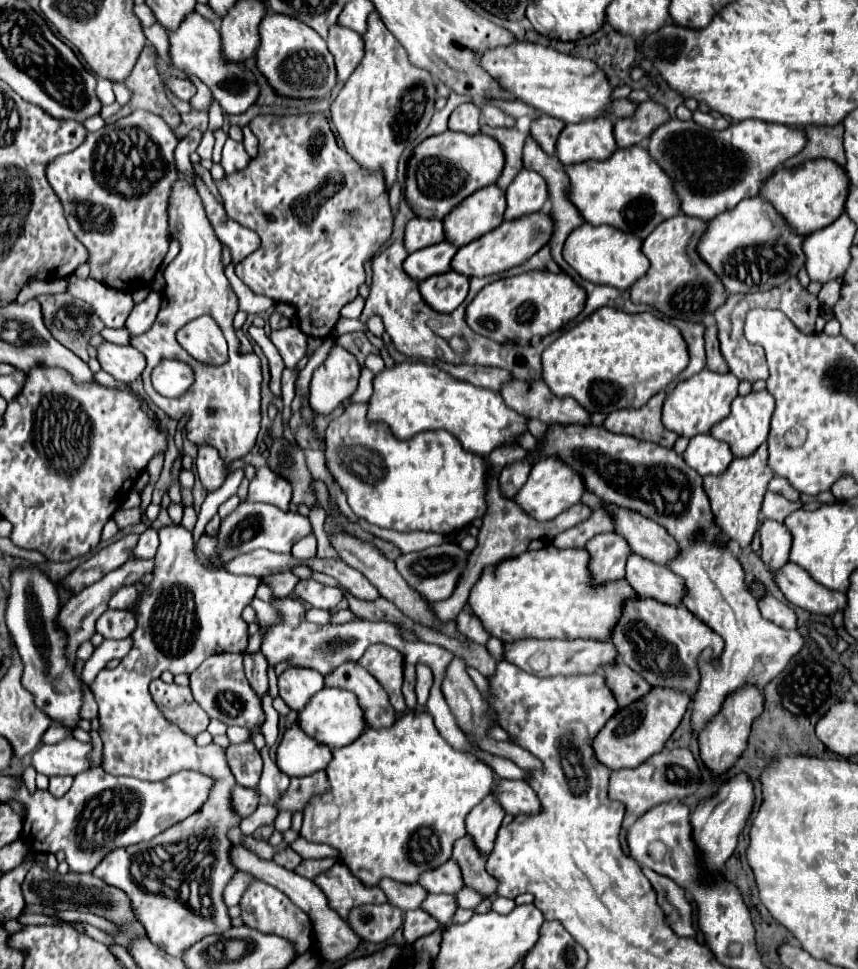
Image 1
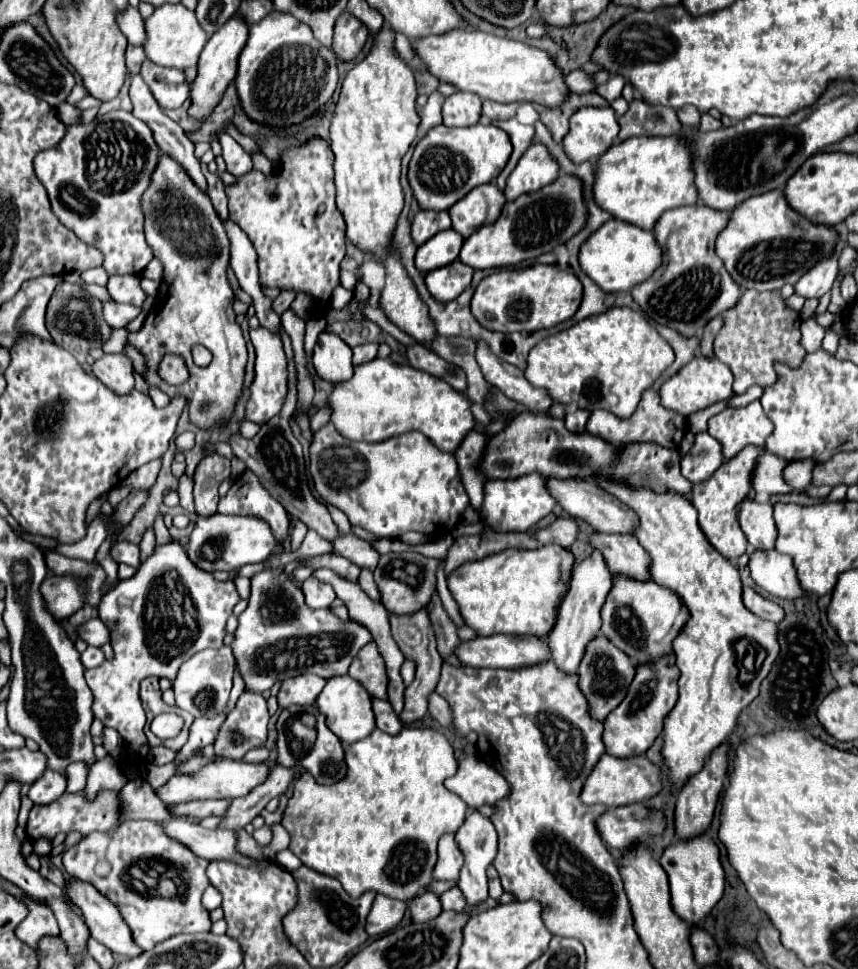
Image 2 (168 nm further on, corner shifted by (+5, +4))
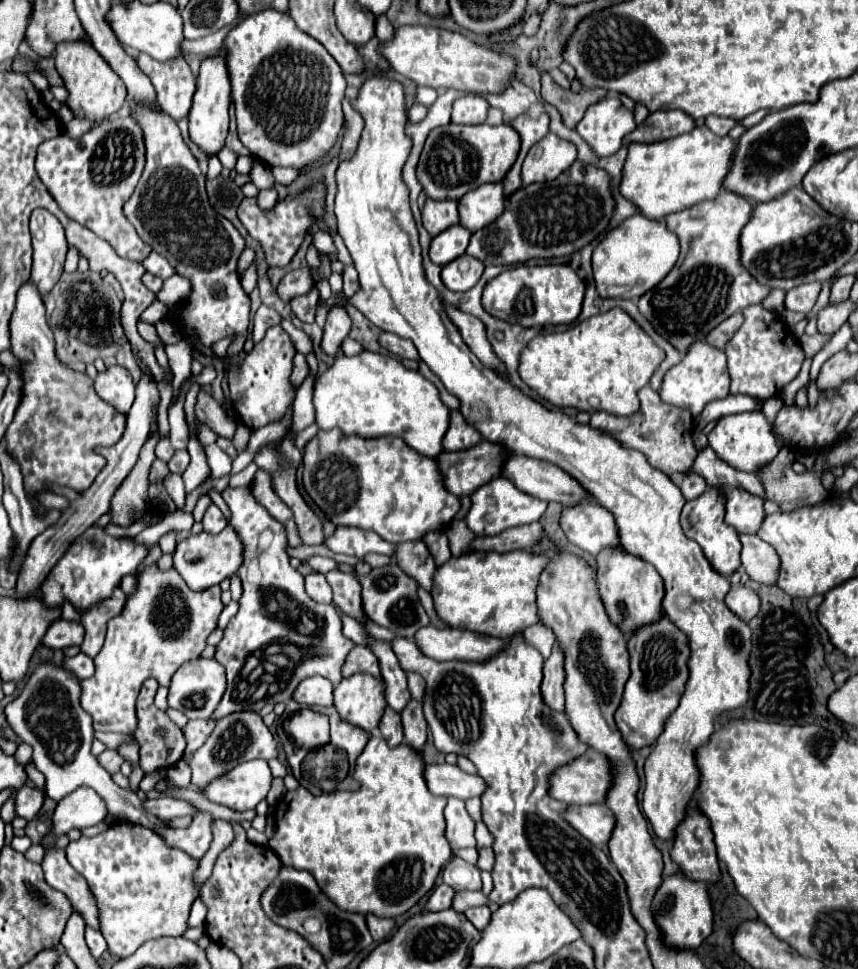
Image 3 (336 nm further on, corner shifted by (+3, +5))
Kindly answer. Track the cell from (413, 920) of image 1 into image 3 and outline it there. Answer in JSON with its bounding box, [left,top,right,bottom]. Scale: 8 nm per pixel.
[427,883,455,911]

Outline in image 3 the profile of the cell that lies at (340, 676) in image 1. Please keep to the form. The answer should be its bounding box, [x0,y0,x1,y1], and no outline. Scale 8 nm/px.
[379,709,403,747]

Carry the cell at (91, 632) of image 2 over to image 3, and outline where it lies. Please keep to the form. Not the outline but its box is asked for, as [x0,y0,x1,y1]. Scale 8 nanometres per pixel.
[41,619,85,649]

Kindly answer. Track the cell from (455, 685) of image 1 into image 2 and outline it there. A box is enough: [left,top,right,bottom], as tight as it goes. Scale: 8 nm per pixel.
[427,592,461,656]

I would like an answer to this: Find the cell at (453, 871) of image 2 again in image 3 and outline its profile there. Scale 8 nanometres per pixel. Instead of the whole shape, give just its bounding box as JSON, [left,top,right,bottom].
[445,797,475,849]

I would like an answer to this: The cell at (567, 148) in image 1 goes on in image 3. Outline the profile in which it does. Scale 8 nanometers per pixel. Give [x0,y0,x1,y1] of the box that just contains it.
[577,93,637,157]

